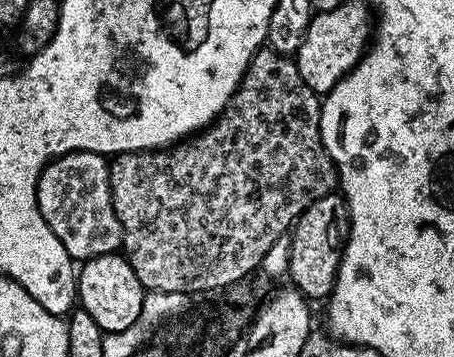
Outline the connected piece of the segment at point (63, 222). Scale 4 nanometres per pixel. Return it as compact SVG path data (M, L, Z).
M81 150L51 162L38 178L38 207L71 258L85 260L121 251L122 225L112 200L110 162L103 155Z

